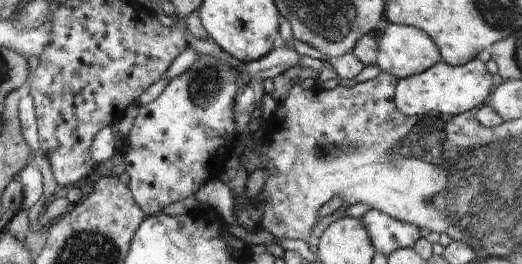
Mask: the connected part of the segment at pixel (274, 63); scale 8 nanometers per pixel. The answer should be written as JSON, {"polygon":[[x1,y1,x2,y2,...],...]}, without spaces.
{"polygon":[[280,45,262,59,246,63,243,70,251,75,252,80,261,79,267,82,268,79,273,79,281,72,297,65,299,56,294,48]]}

